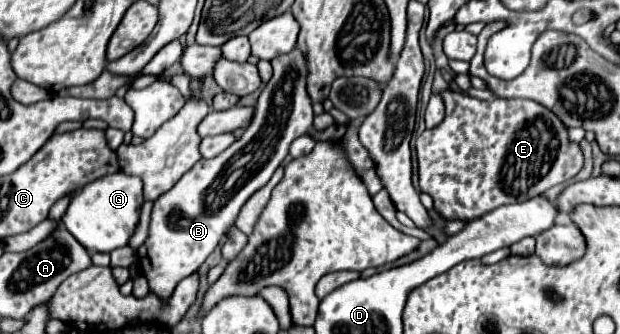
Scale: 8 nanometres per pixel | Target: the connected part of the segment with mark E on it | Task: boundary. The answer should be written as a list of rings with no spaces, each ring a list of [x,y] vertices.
[[[445,89],[439,93],[445,101],[445,119],[429,129],[429,131],[423,131],[417,141],[415,141],[415,151],[417,151],[417,163],[419,163],[419,187],[421,191],[429,193],[435,201],[435,209],[445,217],[445,219],[463,219],[463,221],[471,221],[475,217],[481,217],[501,205],[507,205],[507,203],[521,203],[521,201],[527,201],[527,199],[533,199],[537,195],[541,195],[543,191],[551,189],[553,185],[559,185],[559,183],[565,183],[569,181],[571,177],[575,177],[579,173],[579,169],[583,167],[583,151],[579,147],[579,143],[573,143],[567,135],[567,127],[561,123],[561,119],[557,119],[557,115],[553,115],[553,111],[545,109],[543,105],[535,103],[535,101],[529,101],[529,99],[493,99],[493,101],[479,101],[463,91],[453,91],[453,89]]]

